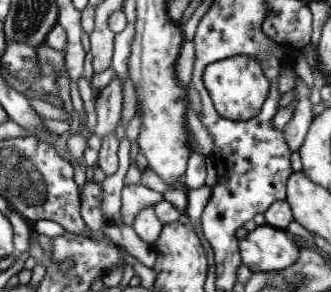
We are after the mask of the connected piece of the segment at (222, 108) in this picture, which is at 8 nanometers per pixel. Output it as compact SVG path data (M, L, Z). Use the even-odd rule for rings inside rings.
M246 56L231 57L206 66L203 83L215 112L232 122L245 122L248 118L258 115L269 93L269 83L262 75L260 66Z

